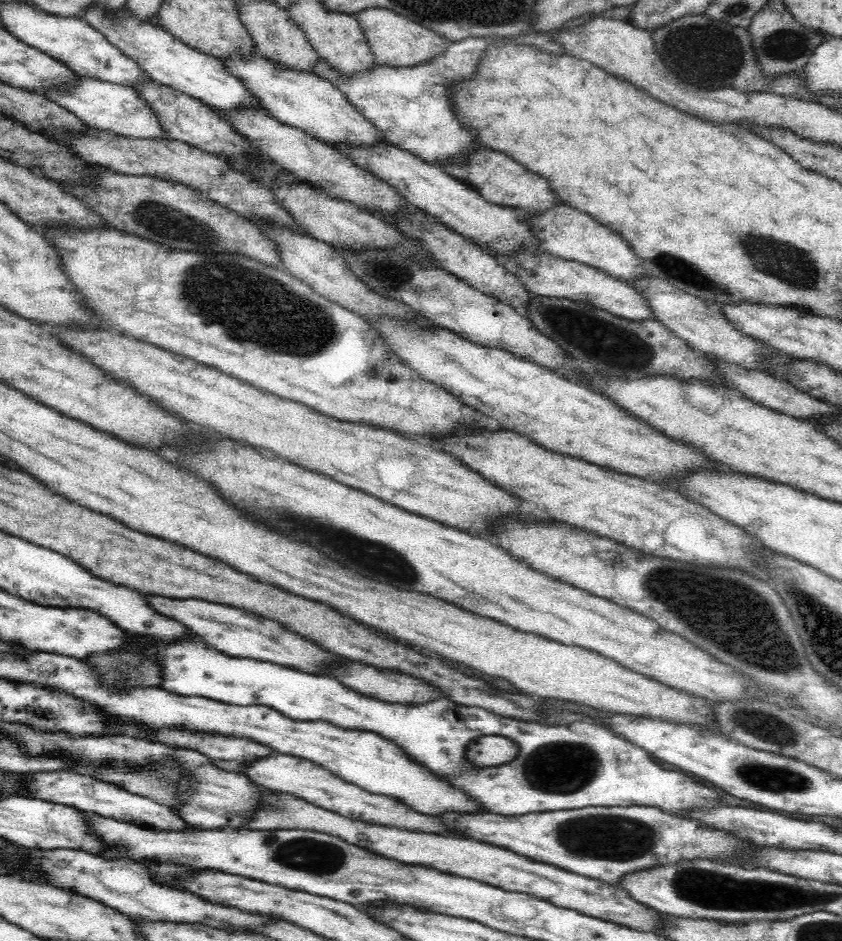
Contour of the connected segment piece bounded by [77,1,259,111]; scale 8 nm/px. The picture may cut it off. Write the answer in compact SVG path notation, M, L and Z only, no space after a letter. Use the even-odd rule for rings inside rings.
M90 2L78 12L78 18L84 19L88 25L96 29L110 41L120 53L136 61L138 68L145 72L148 78L158 81L162 85L171 86L192 98L201 100L205 105L213 106L220 111L244 109L244 106L259 106L254 95L246 91L240 79L230 75L220 59L208 56L184 44L179 38L172 36L162 26L142 22L136 18L125 6L115 10L100 8L98 3Z

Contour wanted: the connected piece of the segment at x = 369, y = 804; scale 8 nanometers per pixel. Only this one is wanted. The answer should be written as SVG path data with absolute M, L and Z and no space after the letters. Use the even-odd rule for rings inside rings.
M278 754L275 757L260 759L247 766L245 775L263 790L292 795L292 797L300 798L306 803L336 813L340 817L362 821L368 825L388 826L408 832L416 831L438 836L470 839L469 836L463 836L459 830L449 830L441 817L420 814L395 798L372 794L359 786L344 782L329 770L304 758Z

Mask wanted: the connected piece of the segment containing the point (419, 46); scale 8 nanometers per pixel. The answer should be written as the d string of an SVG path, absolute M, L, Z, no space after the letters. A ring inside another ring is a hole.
M368 6L364 10L358 10L352 14L358 21L358 26L370 45L376 63L388 66L414 66L420 62L426 62L428 58L434 58L442 54L448 48L449 42L426 27L416 24L396 11L378 6Z

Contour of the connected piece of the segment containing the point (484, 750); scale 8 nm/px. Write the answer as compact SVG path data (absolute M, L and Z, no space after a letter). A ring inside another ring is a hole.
M500 736L479 737L468 742L464 750L464 761L474 765L476 769L487 769L509 764L516 758L518 749L516 743Z

